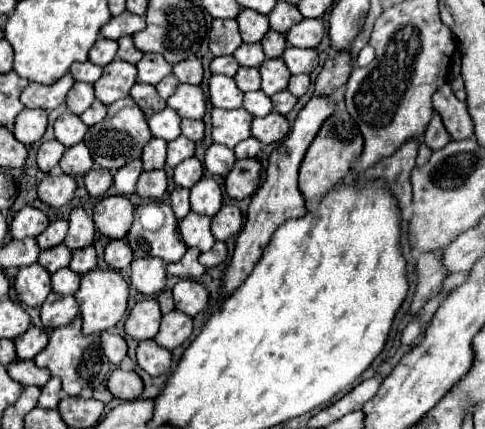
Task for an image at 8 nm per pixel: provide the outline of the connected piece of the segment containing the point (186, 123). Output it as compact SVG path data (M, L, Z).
M183 119L183 121L181 121L181 131L183 131L183 135L185 135L187 139L195 141L195 143L203 139L203 129L205 129L203 121L193 121L193 119Z

